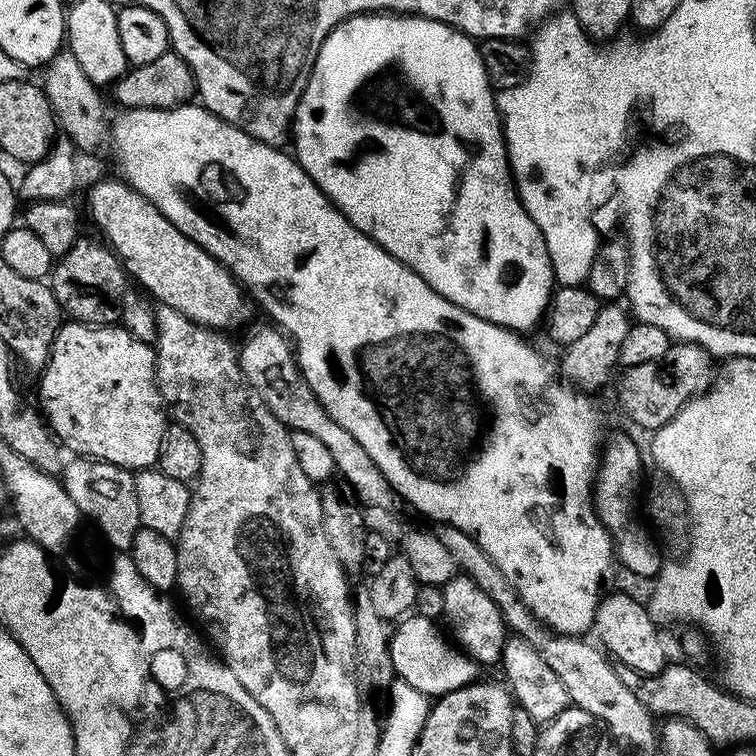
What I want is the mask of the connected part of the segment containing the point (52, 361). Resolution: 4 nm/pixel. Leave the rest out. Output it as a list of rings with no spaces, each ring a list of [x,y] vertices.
[[[64,322],[57,327],[56,335],[50,341],[52,347],[52,357],[43,365],[44,381],[40,384],[40,392],[44,395],[43,415],[46,417],[46,423],[54,433],[55,439],[69,453],[77,452],[80,456],[93,456],[91,459],[96,462],[105,464],[117,464],[119,468],[127,468],[129,470],[139,470],[142,468],[151,468],[160,459],[160,447],[162,446],[162,438],[164,431],[168,429],[170,416],[164,413],[164,400],[166,404],[166,396],[162,391],[161,381],[158,379],[156,371],[156,354],[151,344],[143,344],[138,342],[138,338],[134,338],[122,326],[96,327],[92,324],[82,324],[75,322]]]

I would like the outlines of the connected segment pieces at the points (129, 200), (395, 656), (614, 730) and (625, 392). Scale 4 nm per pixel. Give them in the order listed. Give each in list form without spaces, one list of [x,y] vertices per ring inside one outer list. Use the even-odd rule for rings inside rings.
[[[123,179],[98,181],[88,192],[88,208],[92,211],[93,222],[98,227],[104,228],[103,239],[123,264],[127,275],[133,281],[136,279],[141,284],[137,285],[153,301],[178,310],[178,314],[186,314],[186,318],[202,326],[217,330],[240,328],[251,318],[253,305],[241,284],[232,276],[232,271],[225,264],[219,264],[209,252],[202,250],[202,246],[194,243],[189,236],[182,234],[178,226],[171,224],[146,197],[135,192]]]
[[[419,614],[409,615],[397,625],[390,644],[395,675],[429,698],[439,698],[477,681],[480,666],[438,628],[439,623]]]
[[[525,608],[510,621],[510,628],[546,660],[546,664],[554,670],[565,687],[569,701],[575,707],[586,710],[586,714],[594,714],[594,718],[608,729],[608,735],[613,740],[628,750],[657,747],[657,721],[648,708],[642,706],[642,702],[630,694],[630,690],[626,690],[618,678],[613,661],[591,639],[588,641],[588,638],[560,636],[557,632],[551,632]]]
[[[673,343],[672,349],[658,362],[646,362],[643,366],[624,368],[615,385],[616,396],[624,412],[640,428],[655,430],[666,426],[680,413],[689,400],[701,396],[717,379],[717,361],[711,352],[697,344]],[[620,384],[620,385],[619,385]]]

